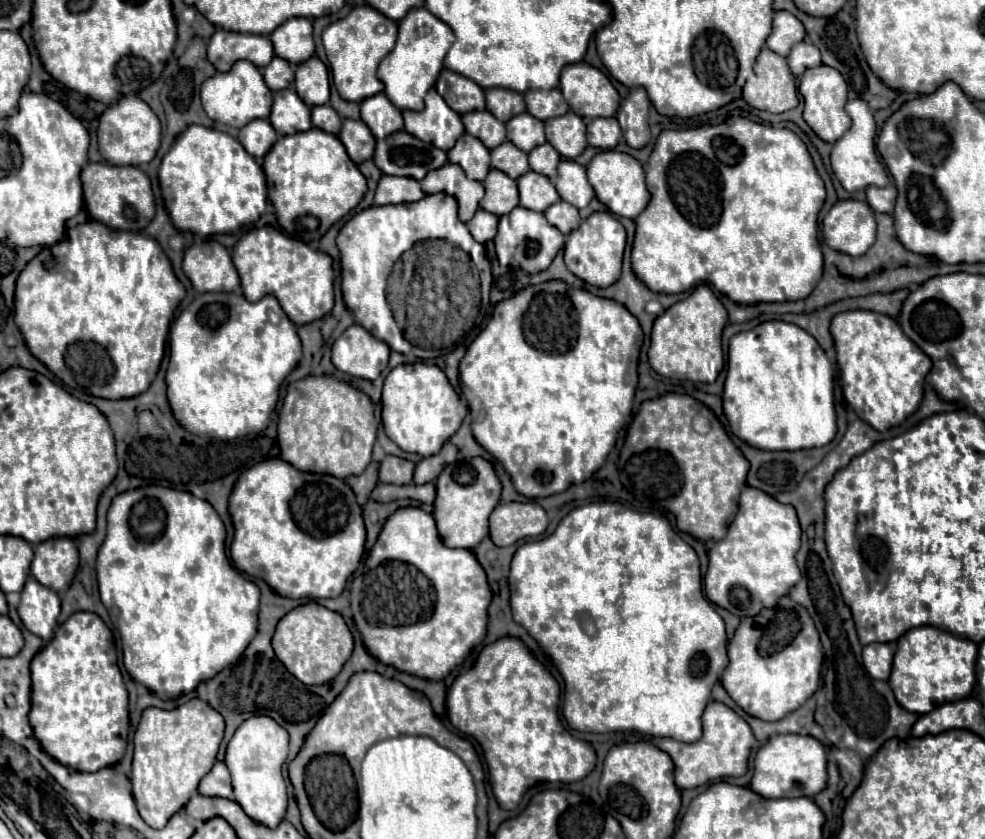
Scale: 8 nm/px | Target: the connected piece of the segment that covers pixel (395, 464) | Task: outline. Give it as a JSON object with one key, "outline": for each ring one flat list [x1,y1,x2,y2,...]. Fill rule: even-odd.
{"outline":[[386,456,380,462,380,482,390,484,410,484,414,474,414,464,398,456]]}

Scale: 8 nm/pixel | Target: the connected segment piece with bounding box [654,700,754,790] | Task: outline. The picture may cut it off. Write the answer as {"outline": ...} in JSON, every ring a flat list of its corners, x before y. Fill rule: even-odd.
{"outline":[[710,700,702,714,702,728,704,734,700,740,692,744,678,742,674,738,656,738,656,746,670,754,674,760,674,778,676,786,680,790,684,788,696,788,700,784,706,784,708,780,722,778,722,776,742,776,748,770,748,756,752,750,754,734,744,718,740,718,732,708,728,708,722,702]]}

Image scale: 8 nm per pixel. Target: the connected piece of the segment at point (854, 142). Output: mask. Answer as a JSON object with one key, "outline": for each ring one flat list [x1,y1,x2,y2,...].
{"outline":[[850,100,846,104,846,112,852,118,852,126,850,130,834,142,832,148,832,170,836,174,836,178,840,180,840,184,848,190,848,192,856,192,856,190,864,190,866,186,886,186,888,184,888,176,886,170,876,154,876,146,874,146,874,138,876,138,876,122,874,116,868,108,866,102,862,100]]}

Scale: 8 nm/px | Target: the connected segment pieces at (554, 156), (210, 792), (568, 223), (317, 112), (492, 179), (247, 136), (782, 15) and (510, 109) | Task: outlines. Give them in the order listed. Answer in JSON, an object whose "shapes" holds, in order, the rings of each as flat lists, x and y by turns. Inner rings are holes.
{"shapes":[[[548,142,542,144,542,146,538,146,538,148,534,148,534,150,528,154,528,158,530,158,530,168,532,168,534,172,544,174,544,176,548,176,550,180,554,180,554,176,556,176,556,166,558,166,558,162,560,162,560,154,558,154]],[[216,762,212,770,200,780,198,786,200,794,204,796,222,796,222,798,234,798,232,794,232,784,230,784,230,774,224,762]],[[560,200,560,202,552,204,550,208,546,208,544,216,546,216,546,220,548,220,552,226,556,226,564,236,568,236,568,234,570,234,574,228,578,228,580,222,582,222,578,210,576,210,572,204,566,204,564,200]],[[322,104,318,108,312,108,312,126,336,136,342,128,342,120,330,104]],[[492,168,488,178,482,182,486,188,486,194,482,198,482,208,496,214,496,216,504,216,506,212,510,212,512,208,518,206,518,188,516,182,506,176,504,172]],[[252,120,250,124,246,124,246,128,240,130,238,140,246,148,246,152,250,152,250,156,260,162,264,154,272,148,274,140,278,140,278,134,268,120]],[[778,10,774,14,774,24,772,24,772,32,766,40,766,46,774,52,778,52,780,56,786,56,790,52,790,48,798,42,804,40,804,28,802,22,786,12,786,10]],[[488,88,486,90,486,110,498,116,498,120,506,122,510,116,522,114,526,110,524,98,520,92,506,88]]]}

